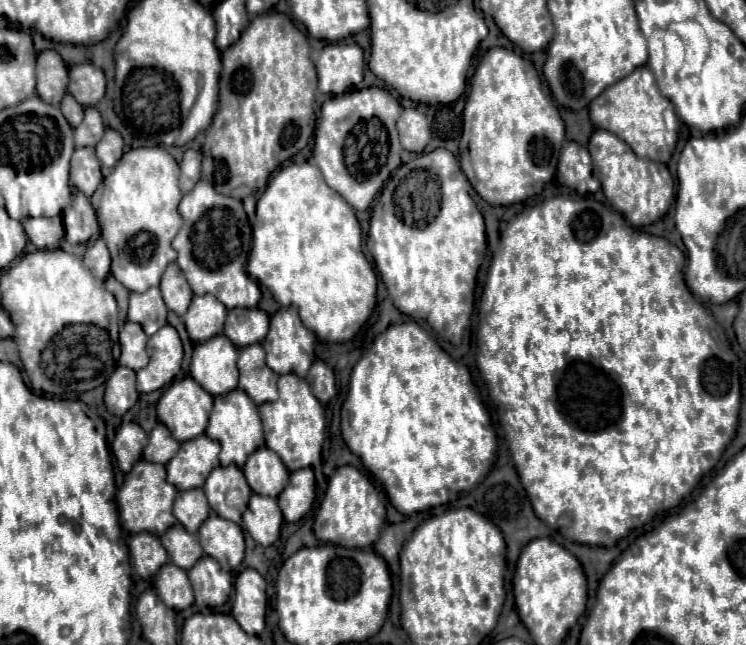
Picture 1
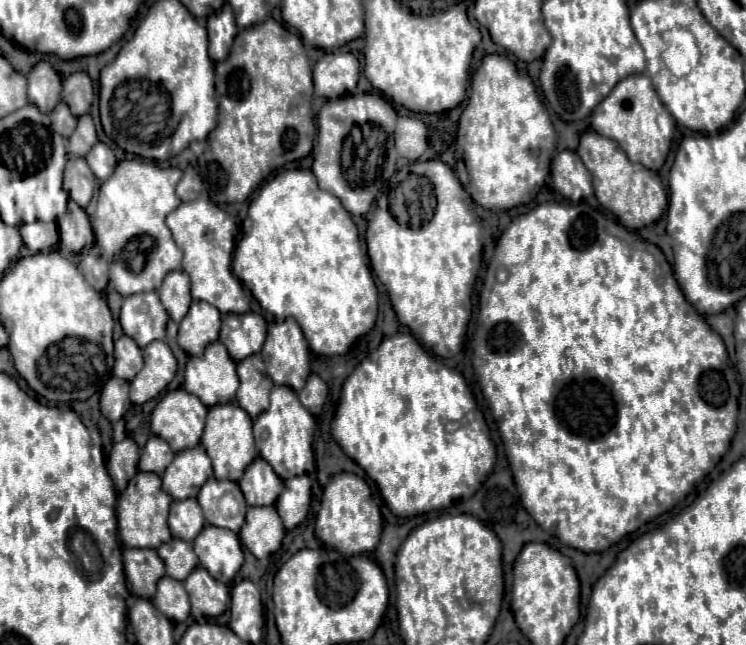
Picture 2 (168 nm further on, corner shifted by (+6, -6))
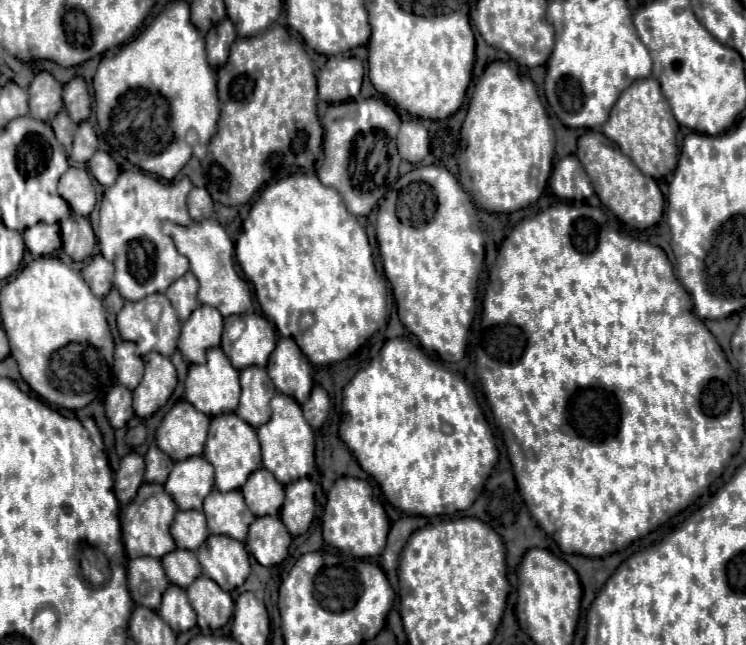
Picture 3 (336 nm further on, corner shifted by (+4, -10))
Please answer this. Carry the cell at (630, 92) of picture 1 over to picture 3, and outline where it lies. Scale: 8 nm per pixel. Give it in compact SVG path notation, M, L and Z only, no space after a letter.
M644 78L632 82L628 90L624 90L618 102L612 106L606 124L602 124L602 134L618 144L618 148L632 158L632 162L646 174L656 180L664 178L668 172L676 168L678 162L678 146L676 132L678 124L670 112L666 98L662 96L660 84L654 78Z

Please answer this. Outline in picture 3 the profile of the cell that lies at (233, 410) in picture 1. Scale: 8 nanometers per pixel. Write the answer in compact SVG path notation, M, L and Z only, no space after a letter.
M234 412L214 416L210 422L206 446L204 446L204 458L208 458L208 462L216 470L216 488L220 492L242 488L248 474L252 474L252 470L260 468L262 464L260 442L258 442L256 430L248 422L244 422L240 416L236 416Z

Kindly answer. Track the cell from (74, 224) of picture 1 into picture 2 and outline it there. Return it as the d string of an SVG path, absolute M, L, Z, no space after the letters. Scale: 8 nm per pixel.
M68 202L68 212L58 218L60 248L66 252L82 252L88 244L94 244L94 232L90 228L86 212L76 204Z

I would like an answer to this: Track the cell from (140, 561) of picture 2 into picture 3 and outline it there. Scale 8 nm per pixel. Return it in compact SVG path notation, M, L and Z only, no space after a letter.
M140 556L128 560L128 590L136 604L158 610L160 598L168 586L168 576L158 558Z

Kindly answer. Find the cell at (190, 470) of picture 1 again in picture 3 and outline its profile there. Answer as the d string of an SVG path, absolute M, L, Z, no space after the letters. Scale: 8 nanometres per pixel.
M204 456L180 460L164 488L172 494L180 510L200 510L204 498L214 488L214 466Z

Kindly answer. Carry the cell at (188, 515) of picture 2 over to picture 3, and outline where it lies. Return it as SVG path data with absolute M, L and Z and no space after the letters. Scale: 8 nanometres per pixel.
M178 510L170 532L178 548L196 550L204 542L204 538L208 538L206 518L200 510Z

